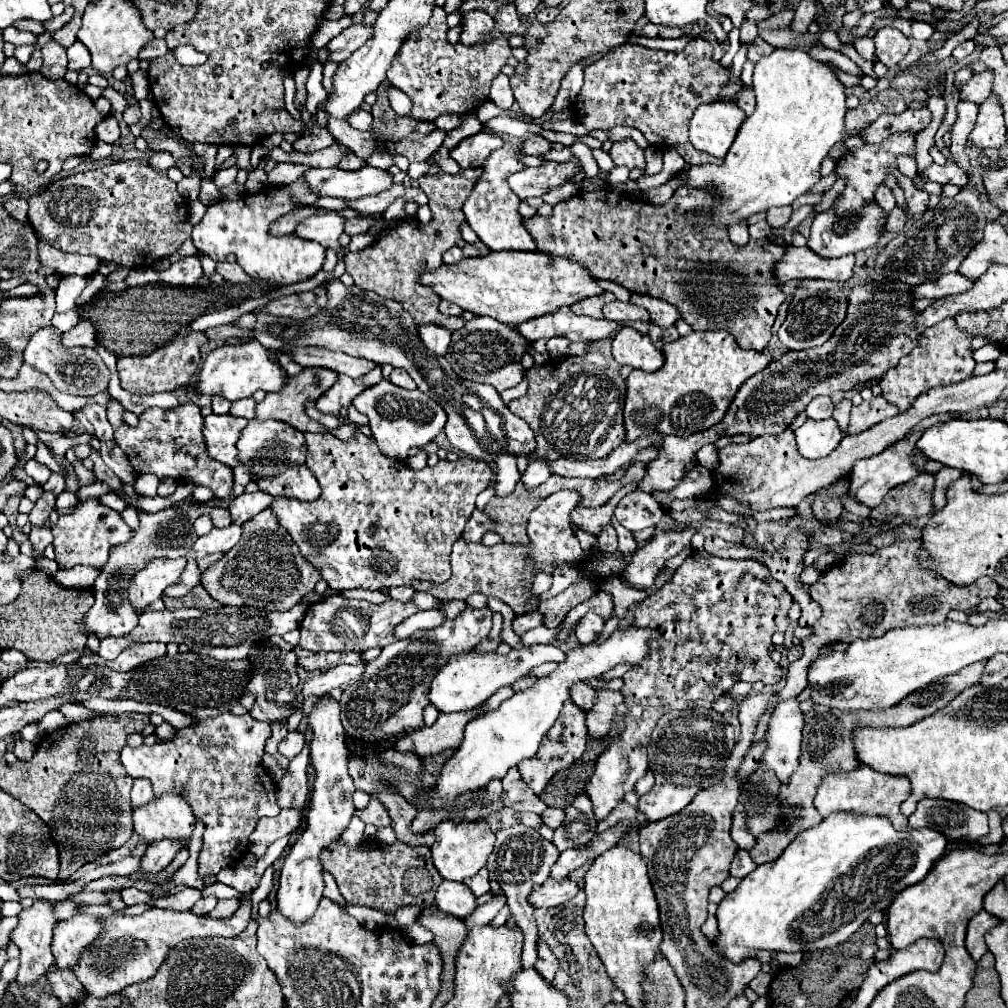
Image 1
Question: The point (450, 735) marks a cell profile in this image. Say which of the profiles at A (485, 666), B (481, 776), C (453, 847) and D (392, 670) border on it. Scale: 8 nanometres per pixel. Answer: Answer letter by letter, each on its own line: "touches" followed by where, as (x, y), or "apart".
A: touches (462, 711)
B: touches (464, 730)
C: apart
D: touches (409, 732)

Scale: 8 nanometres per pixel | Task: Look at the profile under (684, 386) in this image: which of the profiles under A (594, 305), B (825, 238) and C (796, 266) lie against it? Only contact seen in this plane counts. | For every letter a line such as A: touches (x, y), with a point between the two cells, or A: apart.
A: apart
B: apart
C: apart

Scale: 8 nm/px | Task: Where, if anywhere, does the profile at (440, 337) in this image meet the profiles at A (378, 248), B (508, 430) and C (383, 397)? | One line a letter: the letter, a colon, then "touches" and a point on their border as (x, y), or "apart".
A: touches (437, 325)
B: touches (425, 345)
C: apart

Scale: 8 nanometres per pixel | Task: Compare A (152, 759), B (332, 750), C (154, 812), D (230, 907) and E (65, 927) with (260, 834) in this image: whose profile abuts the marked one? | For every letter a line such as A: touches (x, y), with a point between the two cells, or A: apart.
A: touches (257, 824)
B: touches (304, 817)
C: apart
D: apart
E: apart

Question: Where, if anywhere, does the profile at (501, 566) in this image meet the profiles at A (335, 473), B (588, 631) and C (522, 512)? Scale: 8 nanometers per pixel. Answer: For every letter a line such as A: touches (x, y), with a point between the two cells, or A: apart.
A: touches (450, 569)
B: apart
C: touches (517, 543)

